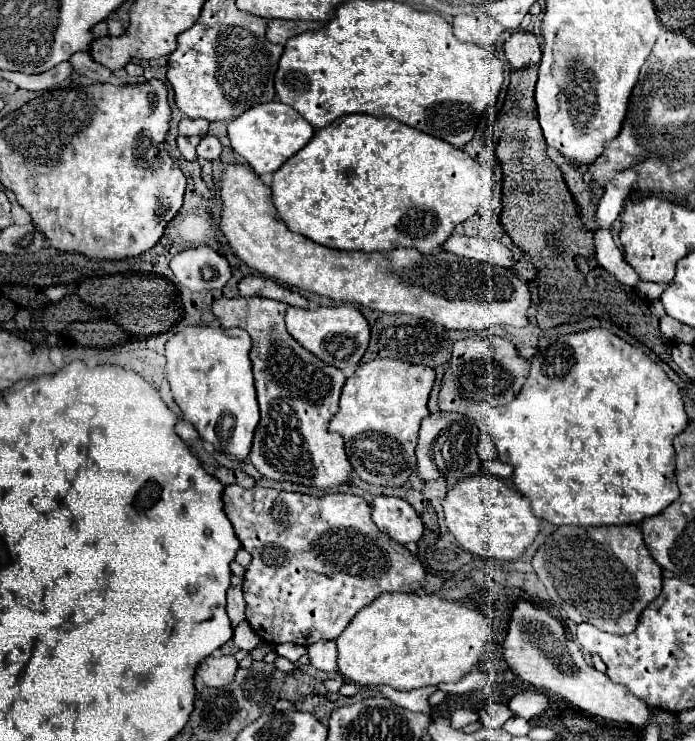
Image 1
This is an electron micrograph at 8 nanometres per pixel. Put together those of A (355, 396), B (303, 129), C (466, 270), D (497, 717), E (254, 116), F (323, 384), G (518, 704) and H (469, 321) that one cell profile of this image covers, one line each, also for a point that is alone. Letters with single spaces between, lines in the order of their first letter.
A
B E
C H
D
F
G

